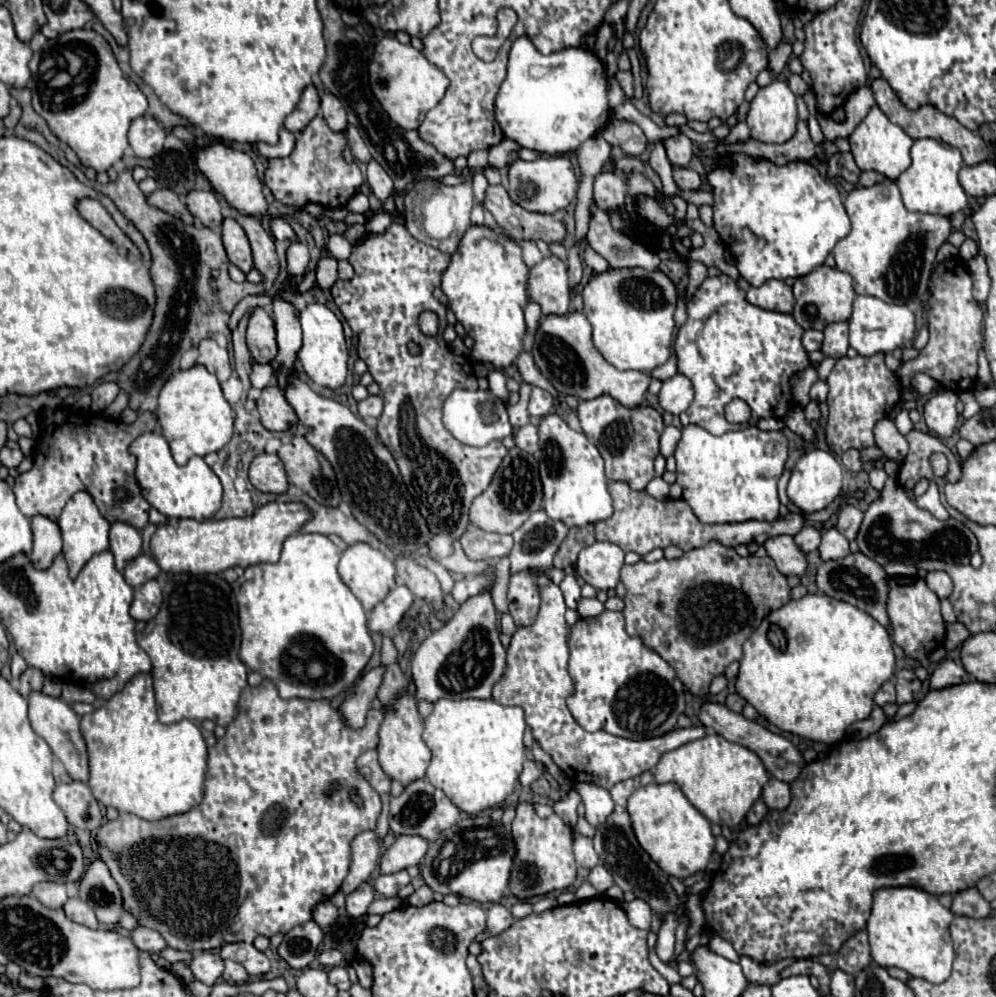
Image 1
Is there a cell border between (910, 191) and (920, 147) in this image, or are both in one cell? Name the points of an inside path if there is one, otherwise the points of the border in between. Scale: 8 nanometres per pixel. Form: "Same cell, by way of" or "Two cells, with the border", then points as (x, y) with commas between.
Same cell, by way of (914, 189), (920, 166)

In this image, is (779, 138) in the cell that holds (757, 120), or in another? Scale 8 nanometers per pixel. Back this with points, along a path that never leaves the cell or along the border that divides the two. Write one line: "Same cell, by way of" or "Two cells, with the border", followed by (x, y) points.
Same cell, by way of (763, 135)

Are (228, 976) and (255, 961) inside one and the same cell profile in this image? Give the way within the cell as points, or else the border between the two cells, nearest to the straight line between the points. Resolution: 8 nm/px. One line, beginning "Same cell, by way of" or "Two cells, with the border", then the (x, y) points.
Two cells, with the border (225, 961), (234, 960), (238, 962), (249, 972), (253, 979)

